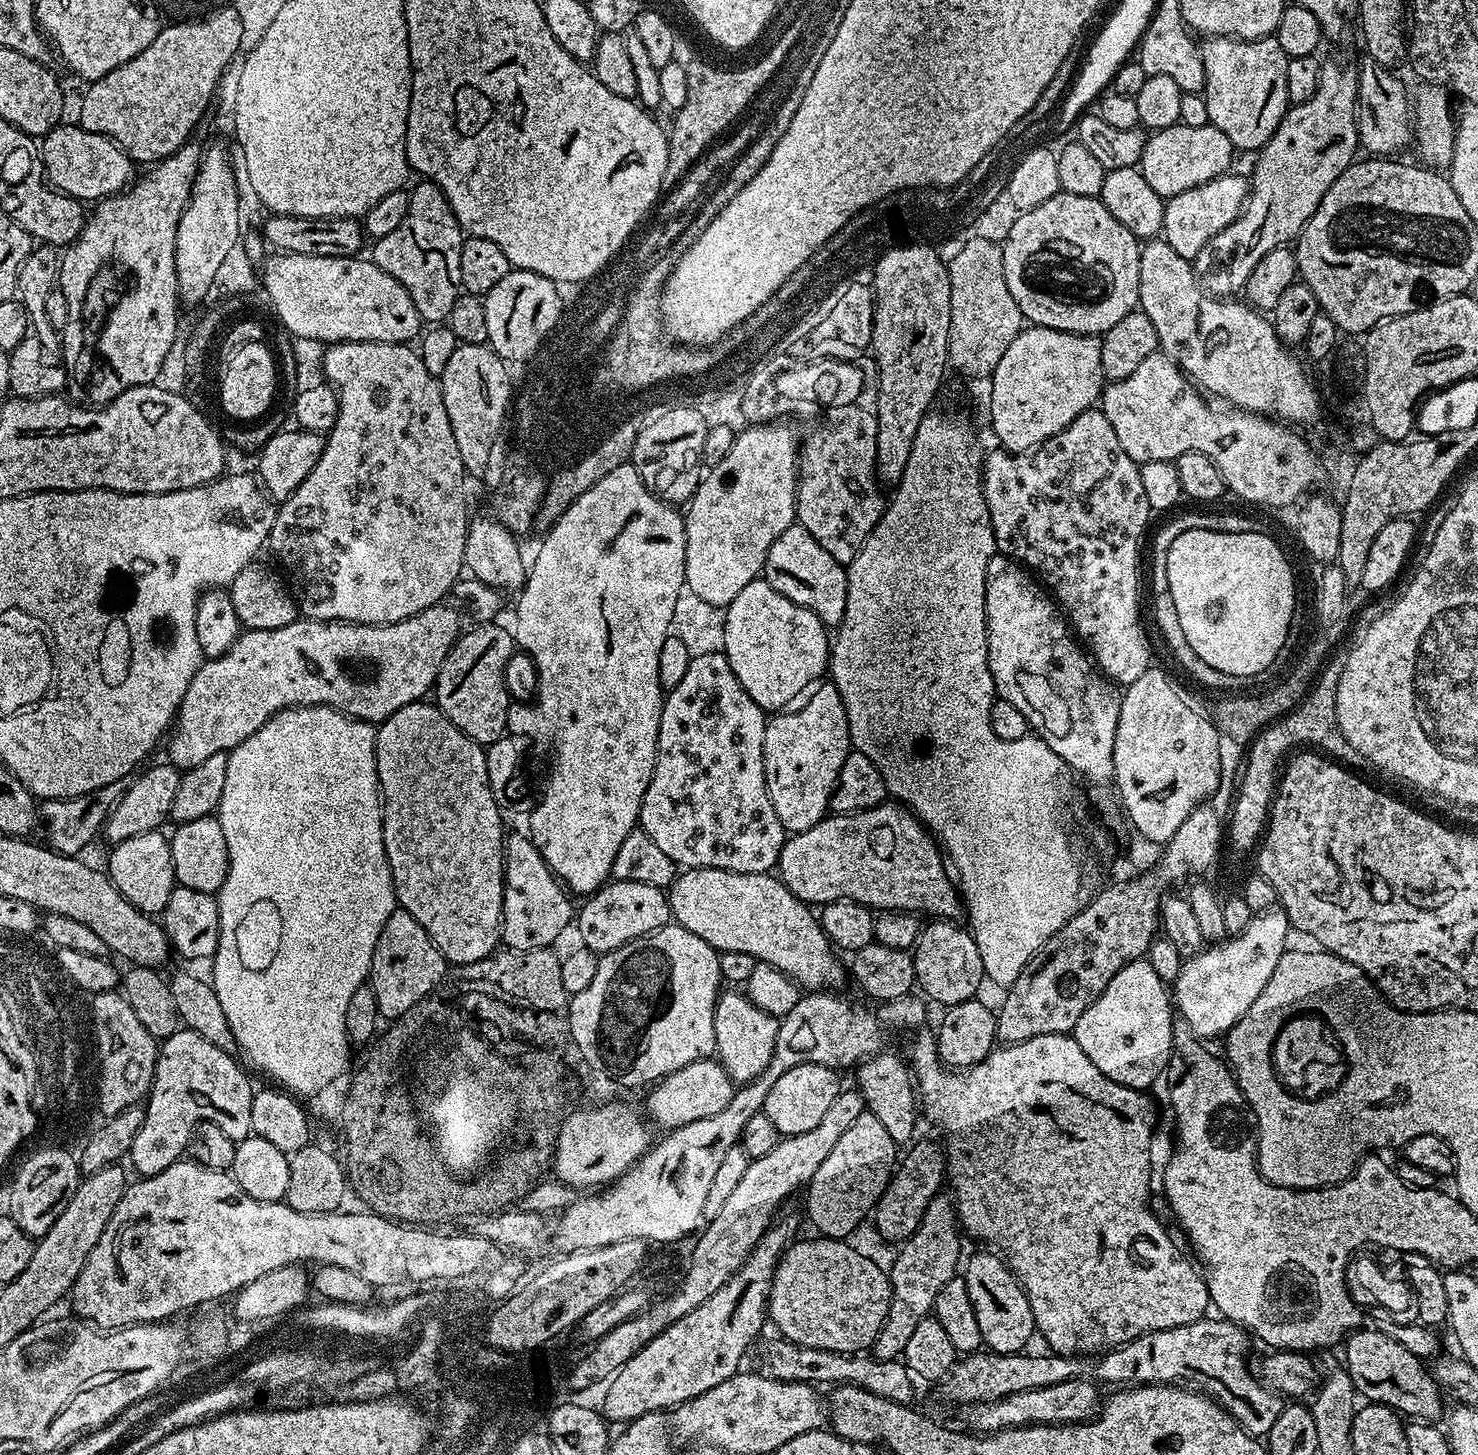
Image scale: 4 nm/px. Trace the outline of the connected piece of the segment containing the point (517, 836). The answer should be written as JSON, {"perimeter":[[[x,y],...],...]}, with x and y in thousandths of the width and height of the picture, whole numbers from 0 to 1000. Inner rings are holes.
{"perimeter":[[[344,571],[341,578],[341,622],[338,632],[340,646],[343,651],[348,653],[373,652],[376,646],[388,634],[388,621],[387,624],[386,620],[384,619],[385,614],[373,600],[372,595],[369,595],[367,587],[360,581],[359,577],[353,572]]]}

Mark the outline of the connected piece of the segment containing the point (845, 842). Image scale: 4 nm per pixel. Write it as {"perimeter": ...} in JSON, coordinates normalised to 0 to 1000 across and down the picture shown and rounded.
{"perimeter":[[[599,551],[587,555],[583,558],[575,558],[573,559],[561,559],[558,563],[554,564],[551,568],[548,568],[548,570],[545,572],[539,572],[534,574],[531,577],[529,584],[528,585],[528,592],[526,595],[526,604],[530,606],[540,616],[547,623],[557,623],[561,621],[562,619],[577,619],[585,623],[591,625],[597,625],[599,627],[616,627],[618,628],[623,628],[622,627],[629,627],[631,631],[647,631],[650,629],[651,619],[648,615],[647,608],[645,607],[645,603],[643,601],[642,597],[640,596],[639,589],[637,588],[637,584],[633,575],[614,557],[614,555],[606,551]]]}

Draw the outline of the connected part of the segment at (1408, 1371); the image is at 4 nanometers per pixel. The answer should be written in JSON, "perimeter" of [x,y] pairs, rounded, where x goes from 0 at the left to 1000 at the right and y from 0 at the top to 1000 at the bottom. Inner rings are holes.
{"perimeter":[[[925,911],[914,916],[909,922],[909,926],[909,940],[912,941],[915,951],[924,963],[936,965],[955,976],[974,977],[976,955],[969,948],[969,944],[963,934],[951,928],[951,926],[947,924],[936,914],[930,915]]]}

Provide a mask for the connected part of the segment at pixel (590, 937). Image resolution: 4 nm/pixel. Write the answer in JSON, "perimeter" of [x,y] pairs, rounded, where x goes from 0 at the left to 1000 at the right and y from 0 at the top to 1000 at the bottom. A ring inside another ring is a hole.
{"perimeter":[[[414,605],[403,611],[397,616],[395,622],[392,622],[391,629],[388,632],[388,638],[392,640],[392,648],[396,652],[404,656],[414,654],[417,652],[420,652],[422,649],[425,649],[428,646],[431,646],[433,643],[438,643],[441,641],[445,641],[449,638],[455,632],[455,624],[452,621],[452,617],[449,610],[443,610],[437,606],[424,606],[423,605]]]}

